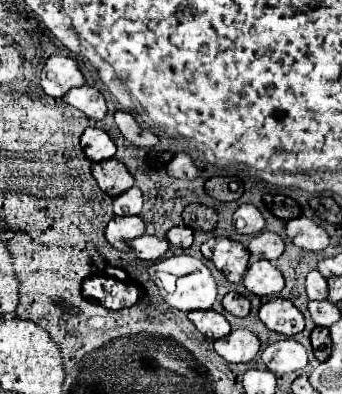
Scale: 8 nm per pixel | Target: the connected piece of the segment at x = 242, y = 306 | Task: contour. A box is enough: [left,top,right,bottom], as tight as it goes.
[221,292,251,316]

